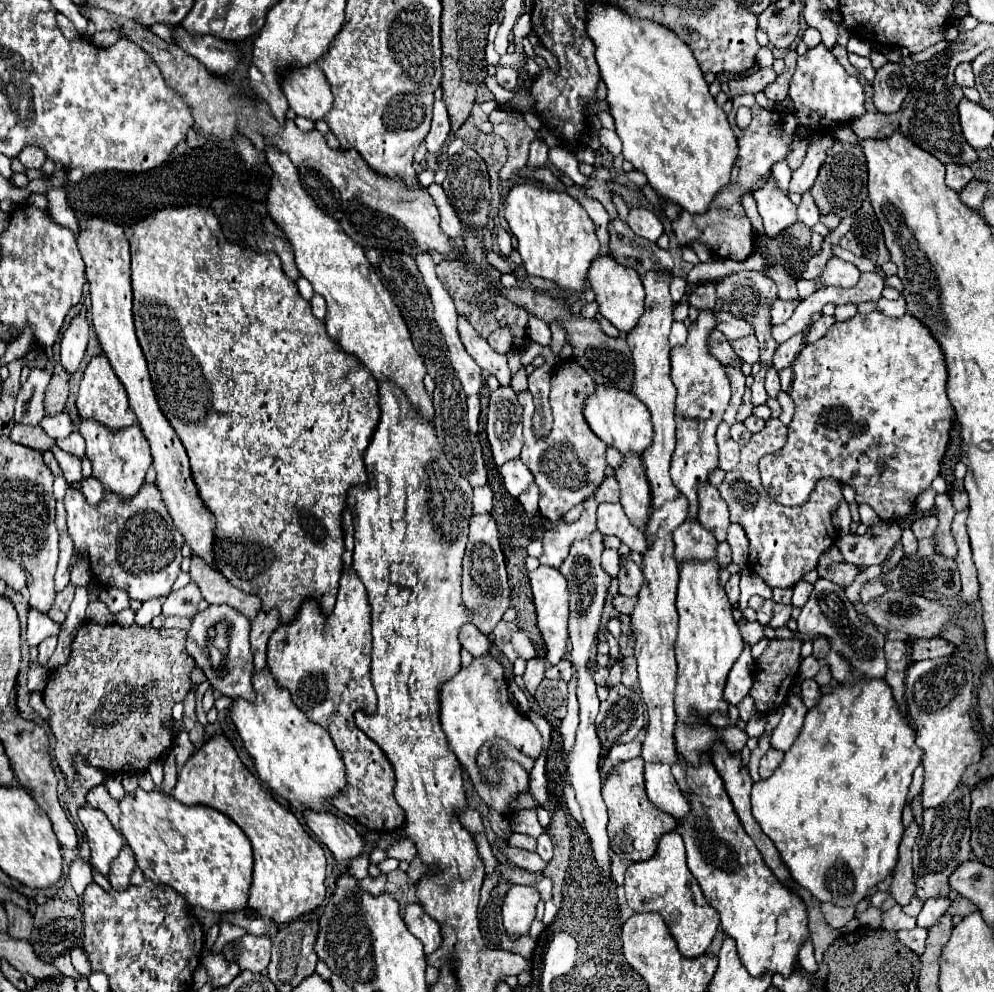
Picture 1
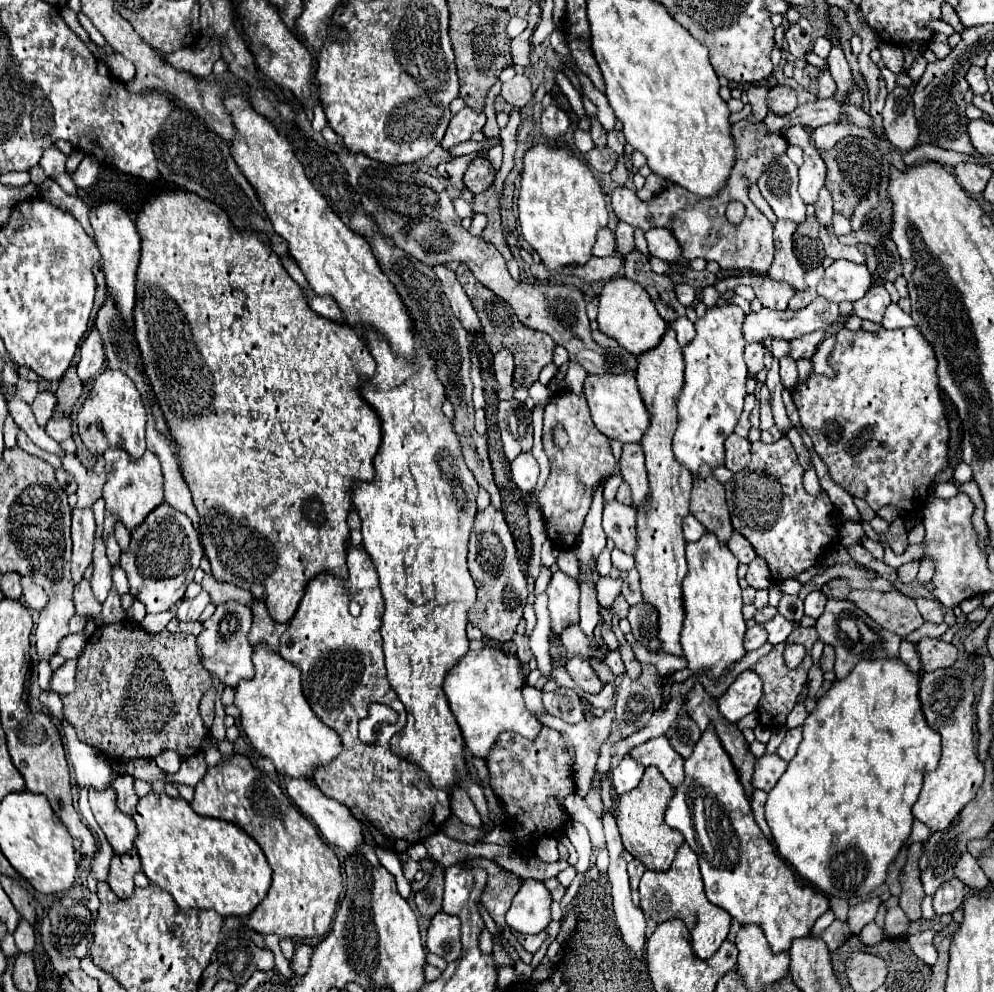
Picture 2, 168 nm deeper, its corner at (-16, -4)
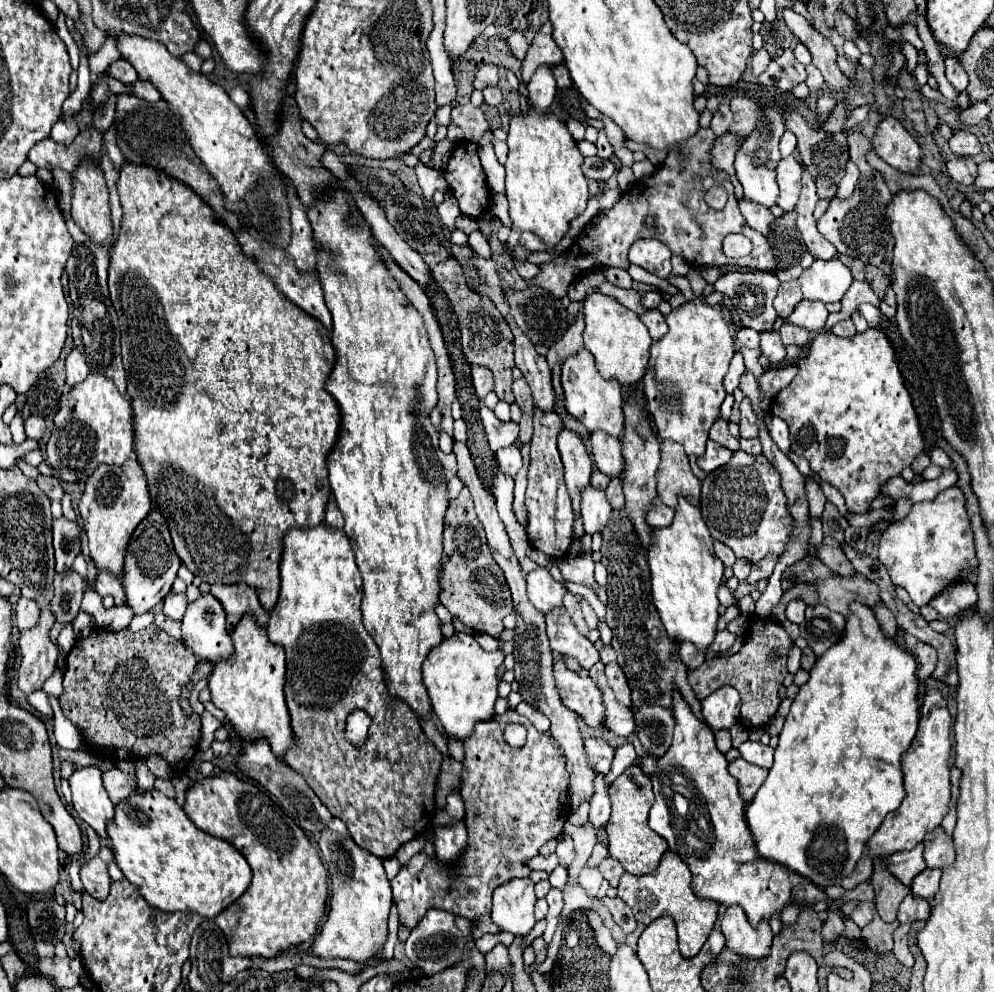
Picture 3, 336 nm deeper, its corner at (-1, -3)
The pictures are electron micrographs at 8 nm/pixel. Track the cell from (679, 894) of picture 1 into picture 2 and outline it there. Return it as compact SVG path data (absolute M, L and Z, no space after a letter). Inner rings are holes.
M684 842L680 850L676 852L676 858L666 872L654 872L646 870L642 880L640 880L640 908L644 910L646 916L650 916L654 922L662 924L664 920L670 918L680 918L692 936L692 948L694 954L702 960L708 960L720 944L726 940L728 930L730 930L730 914L726 910L720 910L718 906L712 906L704 894L704 884L700 878L700 868L698 868L698 858L696 852Z

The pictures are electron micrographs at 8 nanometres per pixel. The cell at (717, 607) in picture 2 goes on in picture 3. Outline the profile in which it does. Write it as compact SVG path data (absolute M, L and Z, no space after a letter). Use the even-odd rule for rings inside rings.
M685 497L677 503L673 523L663 529L653 529L649 545L649 567L653 583L653 603L669 637L679 643L691 641L705 651L715 639L719 619L717 589L723 577L723 565L713 553L713 539L699 509Z

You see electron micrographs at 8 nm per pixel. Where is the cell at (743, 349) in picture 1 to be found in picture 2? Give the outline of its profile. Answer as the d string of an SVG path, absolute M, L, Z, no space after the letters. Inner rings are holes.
M760 342L746 344L744 360L746 360L746 366L748 366L748 376L754 376L758 370L764 368L764 346Z

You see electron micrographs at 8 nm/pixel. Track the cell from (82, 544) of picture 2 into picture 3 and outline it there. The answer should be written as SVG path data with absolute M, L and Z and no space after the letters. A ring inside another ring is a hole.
M61 517L53 521L53 549L55 549L55 561L57 561L57 573L63 573L65 569L71 569L73 559L81 553L79 543L79 525Z

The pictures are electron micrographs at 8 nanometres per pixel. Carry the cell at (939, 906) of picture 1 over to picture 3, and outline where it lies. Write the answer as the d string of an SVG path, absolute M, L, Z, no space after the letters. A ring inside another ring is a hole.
M925 869L921 871L913 885L911 885L911 891L917 895L917 897L923 897L923 899L929 899L935 895L937 887L939 887L939 877L941 877L941 869Z

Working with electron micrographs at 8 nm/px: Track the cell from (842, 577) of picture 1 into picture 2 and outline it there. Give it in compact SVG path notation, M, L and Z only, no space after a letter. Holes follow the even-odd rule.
M834 578L822 586L822 592L828 598L846 598L852 592L852 588L850 588L850 582L846 578Z

